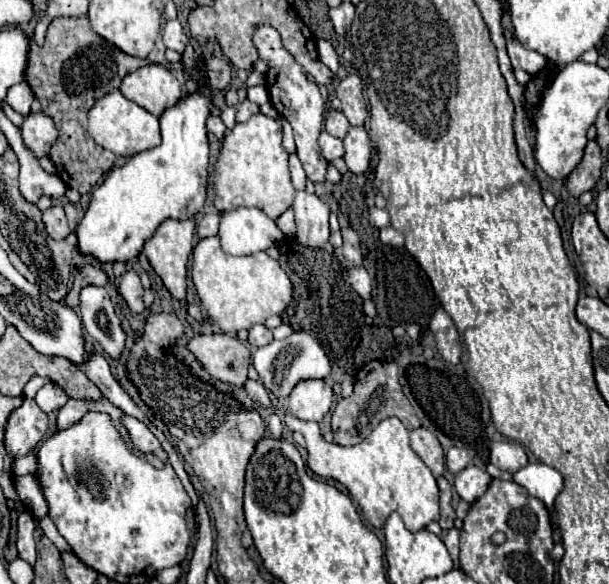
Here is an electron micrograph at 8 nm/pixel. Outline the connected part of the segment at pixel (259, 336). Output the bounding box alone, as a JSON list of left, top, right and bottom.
[249,324,273,348]

